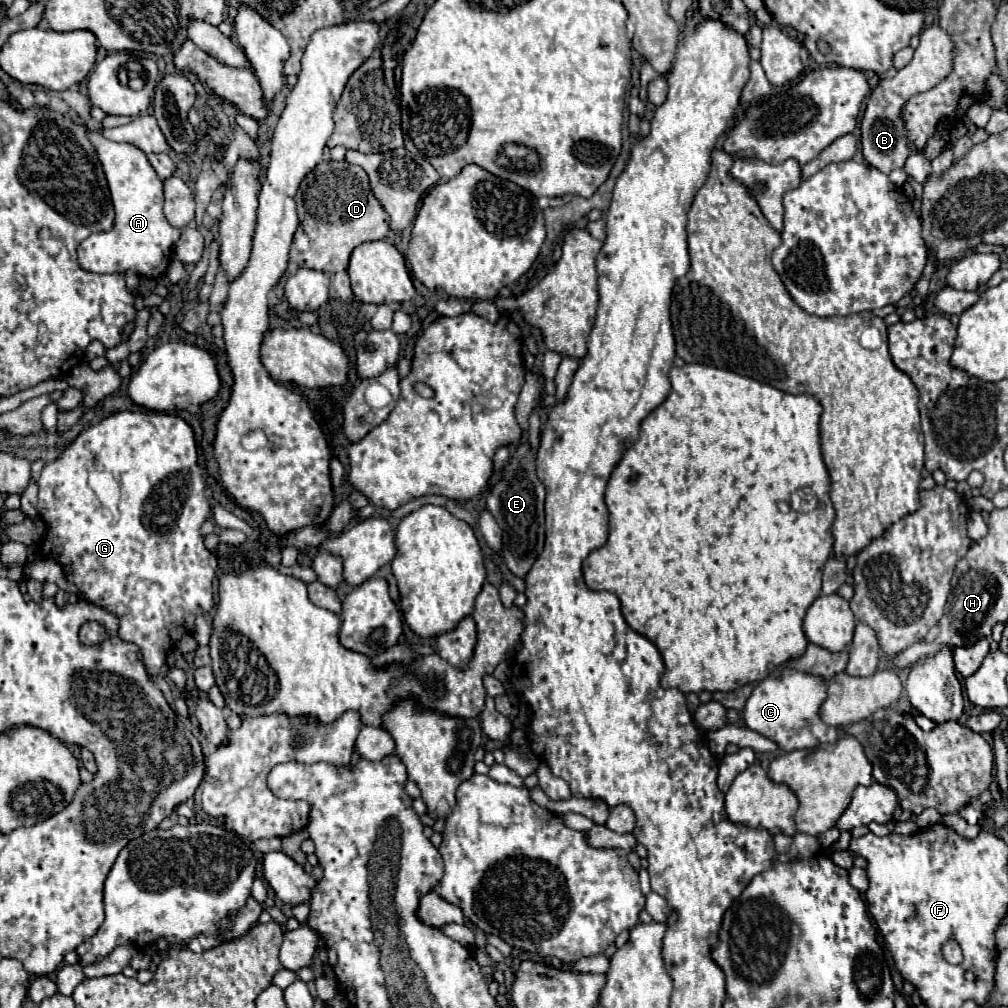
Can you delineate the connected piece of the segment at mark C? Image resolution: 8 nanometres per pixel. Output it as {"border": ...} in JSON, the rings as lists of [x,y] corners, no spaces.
{"border":[[[783,668],[781,672],[771,674],[755,686],[743,710],[743,722],[749,730],[773,740],[783,752],[835,742],[839,738],[839,730],[835,726],[825,724],[819,716],[819,706],[827,698],[825,684],[827,682],[821,676],[811,676],[791,668]]]}

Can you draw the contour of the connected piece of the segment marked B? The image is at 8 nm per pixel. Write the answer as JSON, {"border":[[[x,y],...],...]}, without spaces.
{"border":[[[937,24],[925,28],[919,36],[919,46],[915,48],[913,60],[905,68],[897,70],[893,78],[879,80],[877,88],[871,92],[867,110],[861,120],[861,150],[865,160],[877,170],[881,170],[883,174],[889,174],[895,168],[903,168],[905,160],[915,152],[915,146],[911,146],[907,140],[907,126],[901,118],[903,106],[907,98],[911,98],[913,94],[931,90],[951,72],[953,48],[955,44],[943,28],[939,28]]]}

